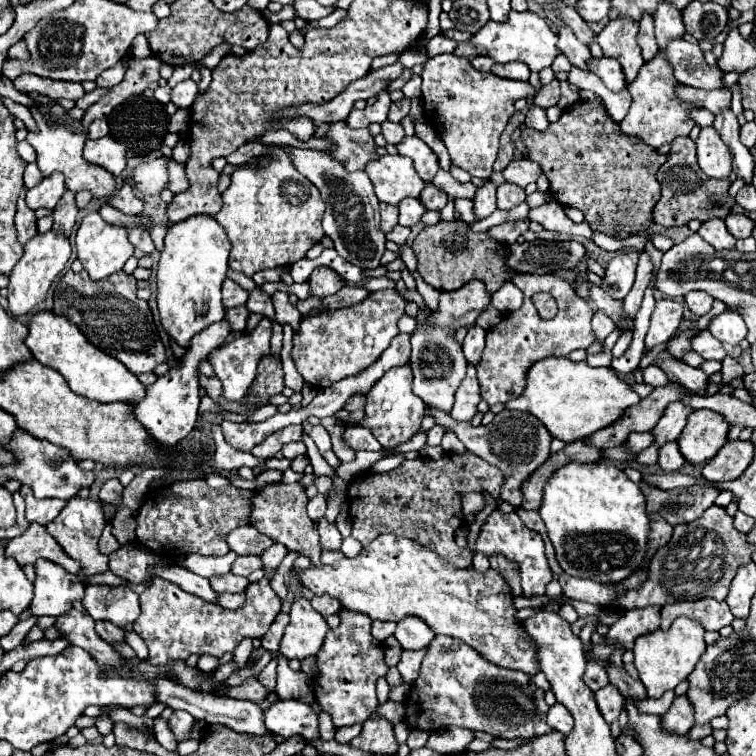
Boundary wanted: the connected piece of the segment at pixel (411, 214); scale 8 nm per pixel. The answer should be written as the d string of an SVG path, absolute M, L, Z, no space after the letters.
M405 198L403 202L399 202L399 224L401 226L415 226L421 216L425 214L423 204L417 198Z

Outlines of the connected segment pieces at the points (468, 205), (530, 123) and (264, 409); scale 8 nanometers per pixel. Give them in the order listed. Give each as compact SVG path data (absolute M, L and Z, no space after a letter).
M456 199L455 210L461 215L461 220L467 223L478 221L473 213L473 201L469 199Z
M531 106L525 118L525 126L527 128L535 128L535 130L545 130L549 126L549 120L545 116L545 110L539 106Z
M267 404L262 406L254 411L252 415L249 416L248 422L249 423L257 423L266 420L269 417L272 417L277 413L277 406L273 404Z

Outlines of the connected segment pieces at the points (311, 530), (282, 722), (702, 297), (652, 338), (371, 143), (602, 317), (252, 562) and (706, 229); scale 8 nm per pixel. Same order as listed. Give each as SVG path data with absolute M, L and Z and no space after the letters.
M295 482L295 484L273 484L273 486L265 486L265 488L257 488L255 496L251 496L251 516L249 516L249 524L255 526L261 534L269 536L273 542L283 544L287 550L297 550L299 554L311 558L311 562L315 566L321 564L319 556L321 556L321 546L319 546L319 534L315 524L311 522L311 518L307 516L307 494L305 488Z
M279 700L265 712L265 726L285 738L303 736L317 738L317 712L301 700Z
M691 292L685 296L685 304L695 316L703 316L711 310L713 298L709 294L703 294L703 292Z
M659 300L655 304L651 326L645 336L645 346L653 348L659 344L669 342L669 338L675 334L679 322L683 320L683 304L677 300Z
M333 122L325 136L333 148L329 148L329 156L339 160L349 172L365 170L367 162L379 160L377 144L369 134L369 128L349 128L347 122Z
M598 310L594 313L591 325L596 337L596 342L603 344L607 336L614 330L616 324L604 312Z
M237 556L233 566L231 566L231 572L239 574L239 576L249 576L257 568L261 568L261 558L243 558L243 556Z
M713 218L713 220L703 222L701 228L697 230L697 234L705 242L709 242L715 250L723 250L723 248L733 248L735 246L735 238L725 228L725 222L719 220L719 218Z

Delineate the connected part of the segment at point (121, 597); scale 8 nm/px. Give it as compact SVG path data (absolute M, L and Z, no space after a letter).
M87 586L83 606L93 620L109 620L119 628L141 614L139 594L127 586Z

